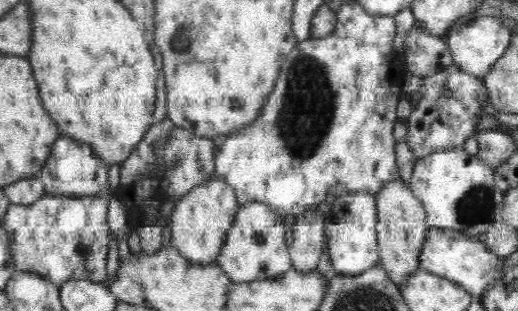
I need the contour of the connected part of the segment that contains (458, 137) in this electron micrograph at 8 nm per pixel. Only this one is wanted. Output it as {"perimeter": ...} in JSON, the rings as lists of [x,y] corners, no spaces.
{"perimeter":[[[452,64],[440,73],[422,77],[421,80],[422,86],[417,91],[419,101],[405,122],[406,144],[410,151],[418,160],[450,148],[464,149],[466,140],[478,133],[476,122],[486,114],[482,107],[484,102],[488,102],[483,79],[468,75]]]}

